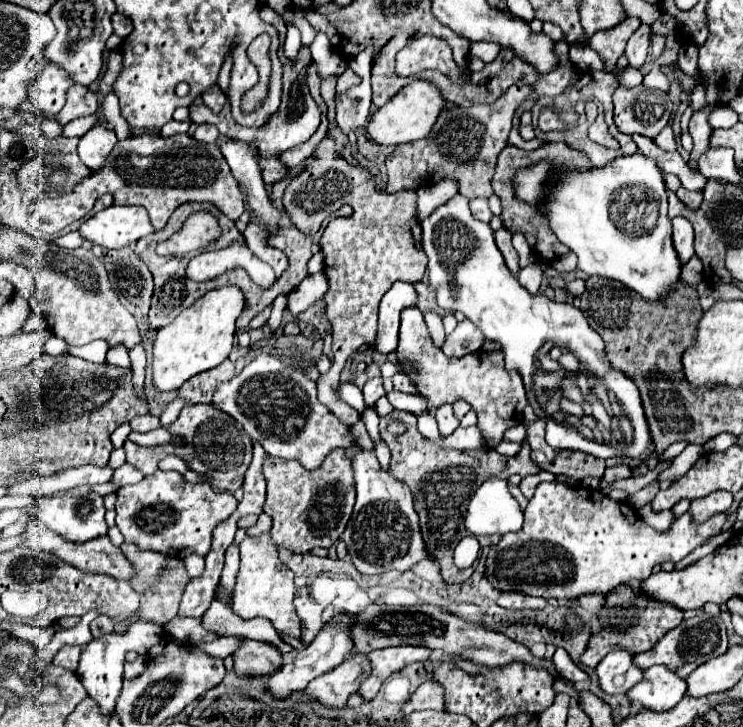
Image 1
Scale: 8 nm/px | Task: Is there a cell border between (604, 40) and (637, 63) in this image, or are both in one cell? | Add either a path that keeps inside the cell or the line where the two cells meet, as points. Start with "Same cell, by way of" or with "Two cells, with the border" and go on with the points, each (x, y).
Two cells, with the border (624, 54), (625, 47), (627, 46), (627, 41), (629, 41), (629, 39), (635, 34), (635, 31), (637, 31), (637, 29), (642, 24)

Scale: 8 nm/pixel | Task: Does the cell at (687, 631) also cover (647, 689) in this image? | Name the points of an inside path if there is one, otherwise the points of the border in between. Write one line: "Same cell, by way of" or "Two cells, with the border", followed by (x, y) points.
Two cells, with the border (643, 670), (655, 665), (664, 665), (669, 668), (669, 671), (680, 676), (681, 679), (685, 679)

